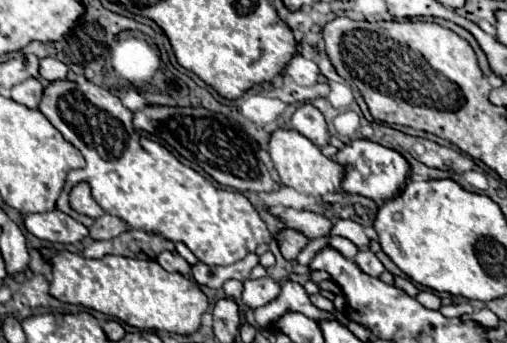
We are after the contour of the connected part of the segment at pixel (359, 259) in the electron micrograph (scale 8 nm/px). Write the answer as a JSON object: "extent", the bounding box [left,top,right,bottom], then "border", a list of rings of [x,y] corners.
{"extent":[355,250,385,278],"border":[[[361,250],[357,256],[355,256],[355,264],[369,276],[375,276],[379,278],[383,272],[385,272],[385,266],[379,262],[379,258],[369,252],[369,250]]]}

